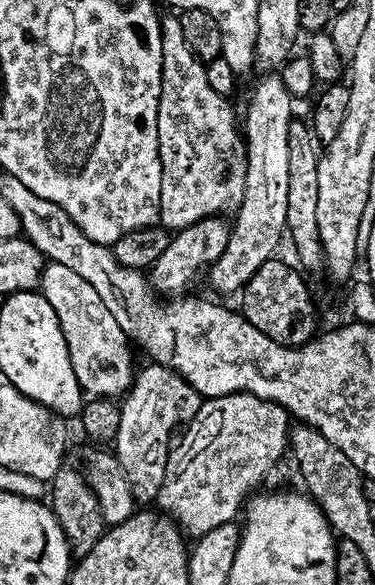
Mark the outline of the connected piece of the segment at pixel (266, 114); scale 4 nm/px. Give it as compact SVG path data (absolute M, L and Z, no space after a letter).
M278 79L263 80L259 84L259 88L268 96L268 100L263 96L255 96L247 108L247 124L245 120L247 189L238 212L234 213L233 223L230 225L231 237L228 240L228 245L224 253L209 268L211 284L219 292L238 293L243 285L249 282L249 278L253 278L256 270L266 260L270 260L276 255L275 247L278 246L282 236L284 239L287 226L285 198L289 195L289 126L293 119L293 113L285 101L278 100L279 92L281 93L281 84Z

